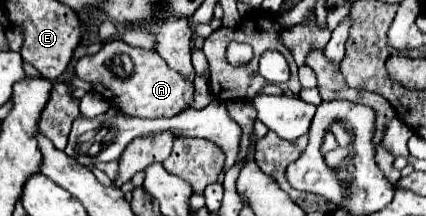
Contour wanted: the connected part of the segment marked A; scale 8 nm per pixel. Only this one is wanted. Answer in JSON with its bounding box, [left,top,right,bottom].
[76,40,194,118]

